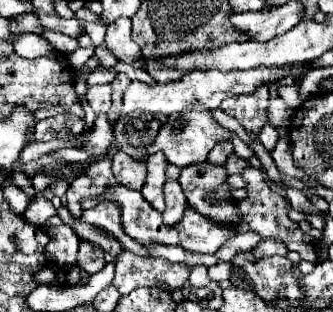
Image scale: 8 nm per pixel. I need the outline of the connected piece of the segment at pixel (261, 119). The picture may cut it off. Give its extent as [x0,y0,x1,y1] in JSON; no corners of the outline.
[221,86,269,132]

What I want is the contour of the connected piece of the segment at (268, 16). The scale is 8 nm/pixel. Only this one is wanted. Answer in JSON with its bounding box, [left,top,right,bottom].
[229,2,303,42]

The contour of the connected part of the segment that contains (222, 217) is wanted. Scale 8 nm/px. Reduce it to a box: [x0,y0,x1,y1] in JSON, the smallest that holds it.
[179,162,237,222]

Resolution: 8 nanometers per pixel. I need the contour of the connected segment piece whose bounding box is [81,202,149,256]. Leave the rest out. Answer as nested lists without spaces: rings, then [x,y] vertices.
[[[103,202],[103,204],[99,204],[99,206],[91,208],[91,210],[83,210],[81,220],[107,230],[109,234],[113,234],[123,244],[123,248],[133,250],[134,254],[149,256],[145,246],[125,234],[123,226],[121,226],[121,206],[117,202]]]

